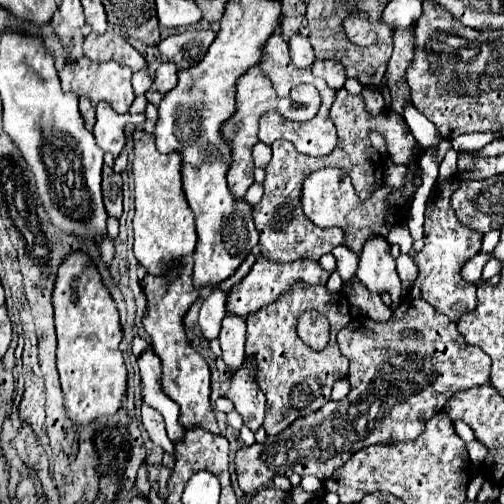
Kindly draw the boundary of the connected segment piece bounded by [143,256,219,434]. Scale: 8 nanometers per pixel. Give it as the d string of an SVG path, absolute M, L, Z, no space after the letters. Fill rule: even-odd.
M183 256L183 260L169 266L169 270L161 276L147 274L143 278L143 292L147 296L147 316L143 320L143 326L147 334L151 336L151 348L163 362L163 390L165 394L175 400L181 408L179 412L179 424L185 428L201 426L209 432L219 432L213 408L209 404L209 384L211 374L207 362L193 350L193 346L187 342L185 330L183 330L183 316L189 310L189 306L197 300L197 290L191 282L191 268L193 260L191 256Z

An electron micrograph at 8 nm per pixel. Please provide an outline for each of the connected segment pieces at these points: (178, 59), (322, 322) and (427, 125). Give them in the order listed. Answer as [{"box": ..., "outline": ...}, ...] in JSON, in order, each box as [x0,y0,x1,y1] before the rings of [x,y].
[{"box":[159,30,215,68],"outline":[[[185,30],[171,34],[159,42],[159,52],[163,60],[175,62],[179,68],[191,68],[207,54],[207,48],[215,40],[213,30]]]},{"box":[299,312,329,348],"outline":[[[315,312],[301,314],[299,320],[299,336],[303,342],[307,342],[311,348],[323,348],[329,340],[329,322],[325,316],[319,316]]]},{"box":[403,100,441,150],"outline":[[[407,100],[405,110],[403,110],[403,116],[405,122],[409,124],[409,128],[411,128],[413,136],[415,136],[415,140],[423,146],[423,150],[429,150],[431,146],[437,146],[437,144],[439,144],[441,136],[439,136],[437,128],[413,106],[411,100]]]}]

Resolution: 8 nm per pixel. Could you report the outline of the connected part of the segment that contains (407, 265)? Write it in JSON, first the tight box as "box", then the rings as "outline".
{"box":[396,254,418,289],"outline":[[[401,254],[396,259],[396,270],[402,286],[405,289],[409,289],[418,276],[418,268],[413,262],[412,256],[410,254]]]}

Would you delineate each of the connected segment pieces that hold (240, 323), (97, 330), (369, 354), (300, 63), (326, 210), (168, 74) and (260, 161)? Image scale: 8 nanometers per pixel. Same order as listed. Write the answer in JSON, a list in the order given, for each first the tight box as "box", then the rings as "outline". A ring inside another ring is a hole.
[{"box":[219,316,247,372],"outline":[[[225,316],[223,318],[219,342],[221,342],[221,350],[223,350],[223,360],[231,372],[237,370],[243,362],[245,332],[247,332],[247,324],[245,324],[243,316]]]},{"box":[53,254,127,426],"outline":[[[71,254],[59,266],[53,306],[59,340],[57,370],[67,416],[77,426],[83,426],[91,424],[91,420],[97,420],[99,416],[115,414],[127,392],[127,368],[119,350],[123,334],[117,308],[87,254]]]},{"box":[235,296,491,494],"outline":[[[405,296],[387,324],[379,324],[369,316],[353,318],[339,330],[337,342],[351,364],[349,394],[339,402],[329,400],[319,412],[303,416],[303,420],[295,420],[279,436],[267,436],[263,444],[241,448],[235,456],[235,466],[237,482],[245,494],[255,494],[277,474],[311,474],[327,480],[333,470],[343,466],[361,448],[415,440],[425,430],[427,420],[445,406],[451,394],[491,382],[491,358],[473,344],[467,344],[463,334],[457,332],[457,324],[433,312],[431,304],[421,298]],[[401,328],[419,330],[421,340],[391,344],[391,336],[397,338]],[[329,424],[335,424],[337,430],[329,430]]]},{"box":[289,34,315,68],"outline":[[[303,34],[291,36],[291,40],[289,40],[289,54],[291,54],[291,62],[297,68],[309,68],[315,62],[313,48],[311,48],[307,36],[303,36]]]},{"box":[301,166,421,254],"outline":[[[411,166],[403,192],[397,192],[391,186],[385,184],[377,192],[373,192],[373,196],[367,202],[359,202],[359,198],[355,194],[355,188],[351,184],[351,178],[343,170],[323,168],[323,170],[317,170],[317,172],[311,172],[311,176],[307,176],[307,180],[303,182],[301,206],[303,206],[305,216],[315,226],[319,226],[319,228],[339,226],[339,228],[343,228],[347,232],[345,234],[345,246],[349,246],[353,252],[359,254],[361,246],[365,244],[365,240],[369,236],[373,236],[373,234],[387,236],[393,224],[399,224],[399,222],[405,220],[405,216],[409,214],[413,192],[419,184],[421,184],[419,166]]]},{"box":[153,62,179,94],"outline":[[[163,62],[157,72],[155,72],[155,80],[153,80],[153,88],[161,94],[167,94],[169,90],[175,88],[177,84],[177,72],[179,68],[175,68],[175,64],[171,62]]]},{"box":[253,142,271,168],"outline":[[[257,142],[253,146],[253,162],[255,162],[255,166],[265,168],[269,160],[271,160],[271,148],[267,144],[263,144],[263,142]]]}]

